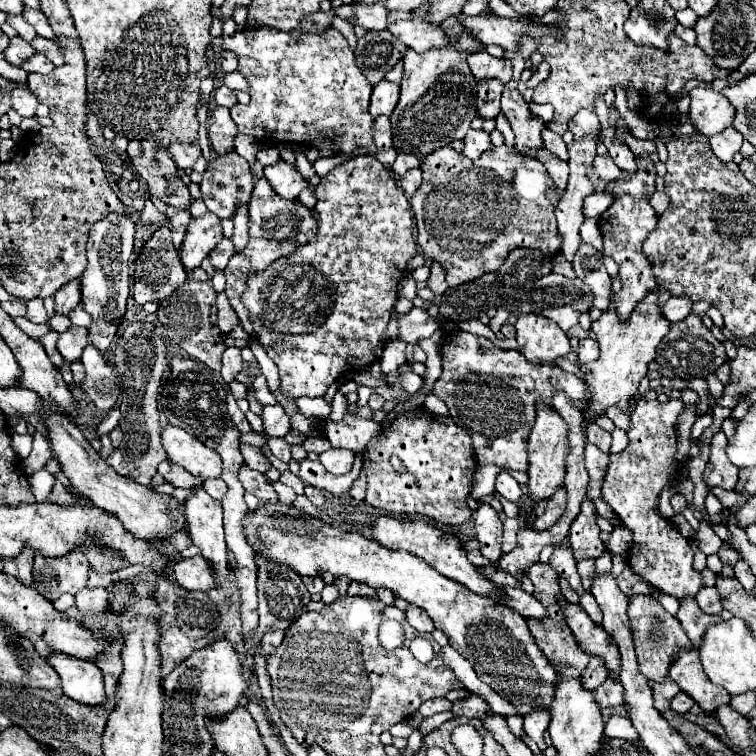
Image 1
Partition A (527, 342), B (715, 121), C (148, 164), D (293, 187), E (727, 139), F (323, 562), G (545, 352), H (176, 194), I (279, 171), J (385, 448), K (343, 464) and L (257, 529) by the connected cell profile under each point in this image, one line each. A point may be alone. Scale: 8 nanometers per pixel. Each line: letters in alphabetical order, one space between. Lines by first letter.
A G
B
C H
D I
E
F L
J
K

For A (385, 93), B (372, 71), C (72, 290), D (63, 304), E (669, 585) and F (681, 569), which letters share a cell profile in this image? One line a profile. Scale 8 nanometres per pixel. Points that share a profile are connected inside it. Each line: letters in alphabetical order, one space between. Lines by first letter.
A
B
C D
E F

